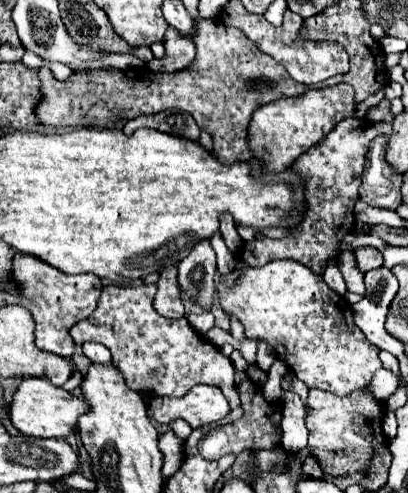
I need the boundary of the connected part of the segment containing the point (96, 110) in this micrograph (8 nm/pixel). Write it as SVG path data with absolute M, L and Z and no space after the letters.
M202 19L198 23L198 33L194 37L198 57L192 63L192 69L186 69L184 73L154 73L148 67L140 69L128 69L128 71L92 71L92 73L72 73L66 81L58 81L50 67L40 69L40 81L42 81L42 97L36 107L36 117L42 125L50 127L100 127L100 125L124 125L126 121L140 117L140 115L154 115L166 109L182 109L188 111L198 127L212 135L214 139L214 155L224 165L232 165L236 161L250 161L252 153L248 149L248 123L252 113L272 103L280 97L300 97L302 95L302 83L296 83L282 65L276 63L276 59L260 53L252 41L246 41L244 33L240 29L214 23Z

